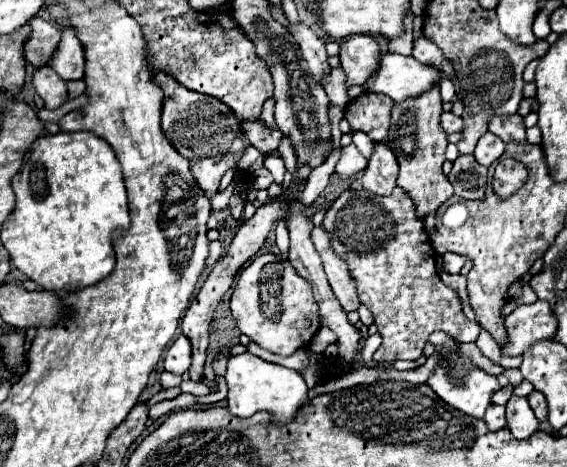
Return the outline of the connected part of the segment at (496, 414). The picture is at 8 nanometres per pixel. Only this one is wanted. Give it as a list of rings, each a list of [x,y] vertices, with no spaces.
[[[490,405],[486,415],[484,415],[484,421],[488,425],[490,431],[498,431],[502,427],[506,427],[506,419],[504,419],[504,407],[502,405]]]

